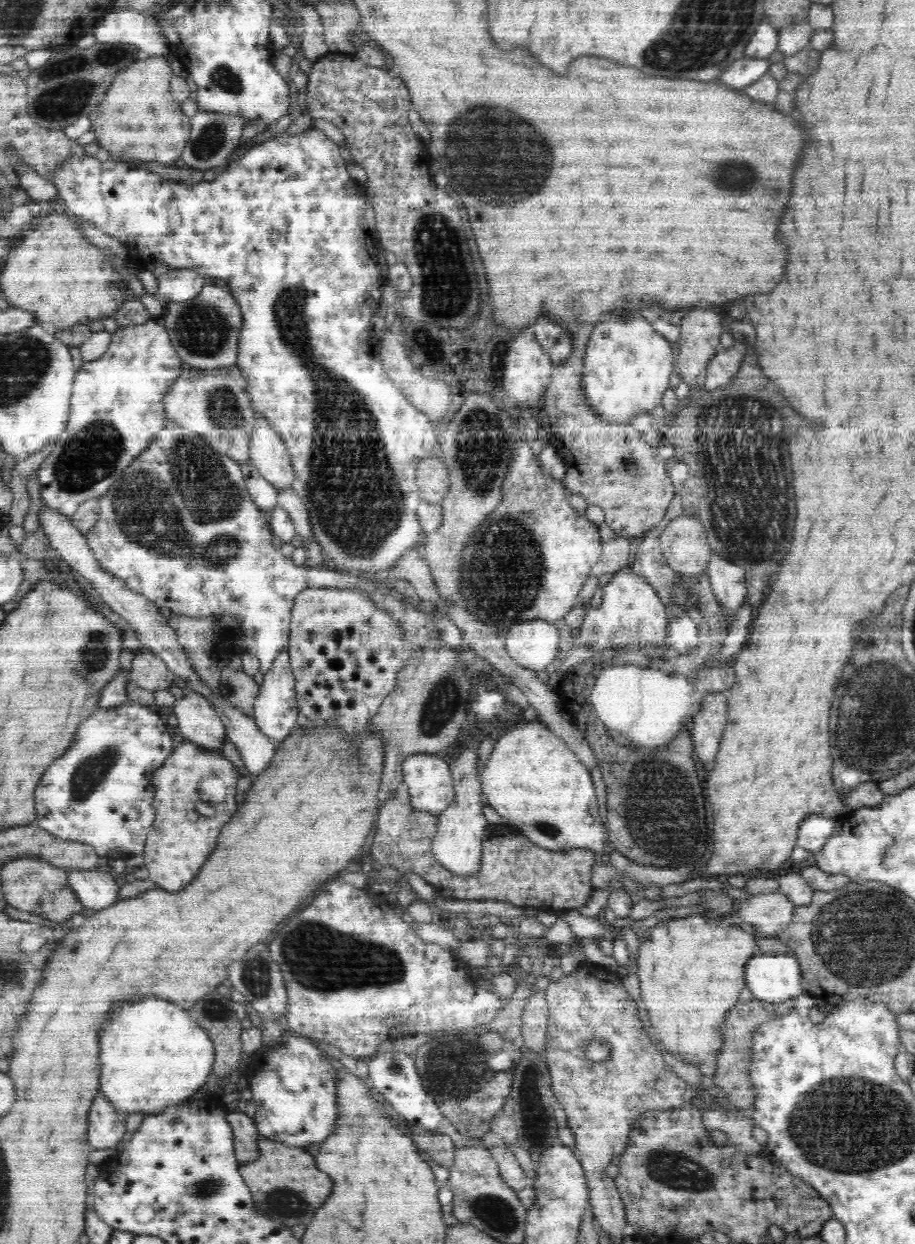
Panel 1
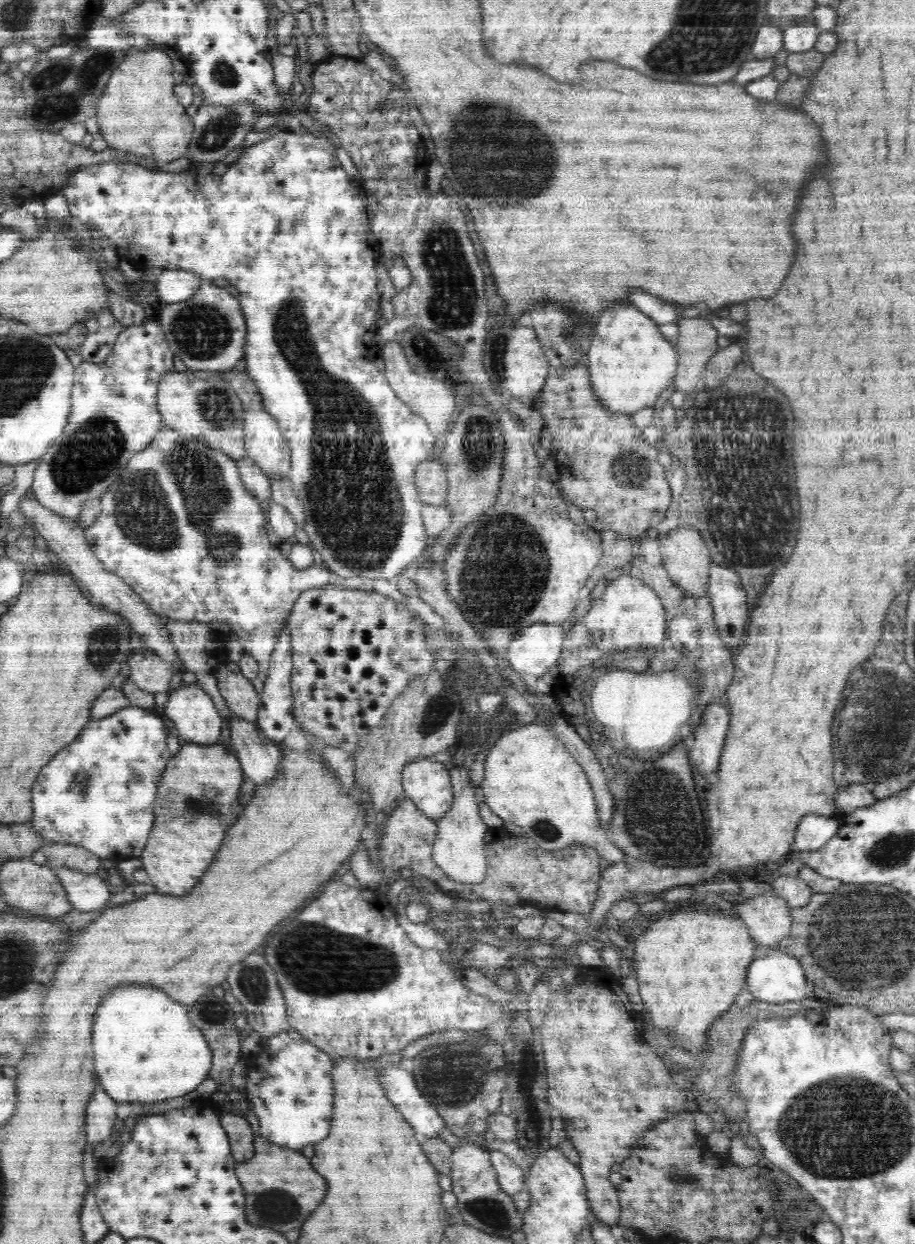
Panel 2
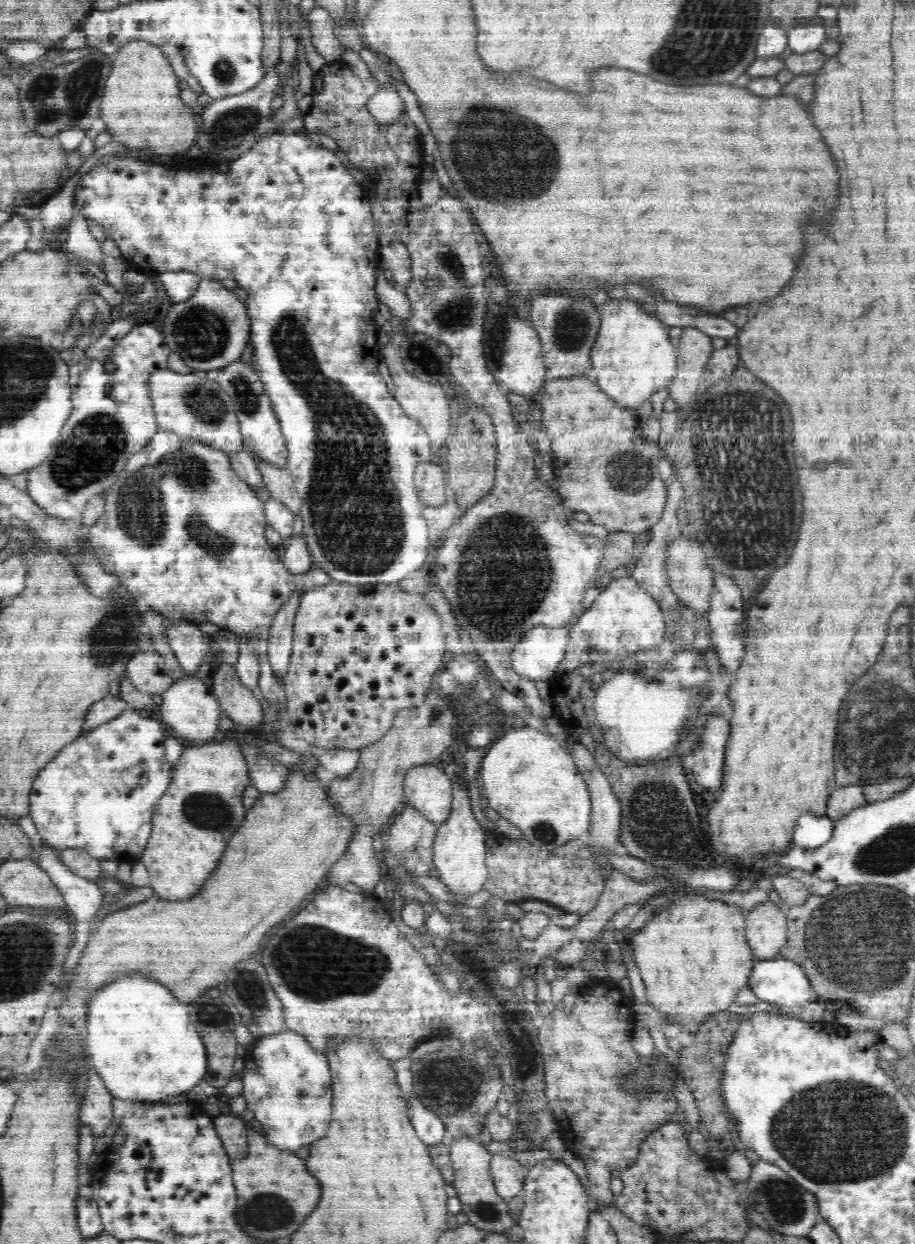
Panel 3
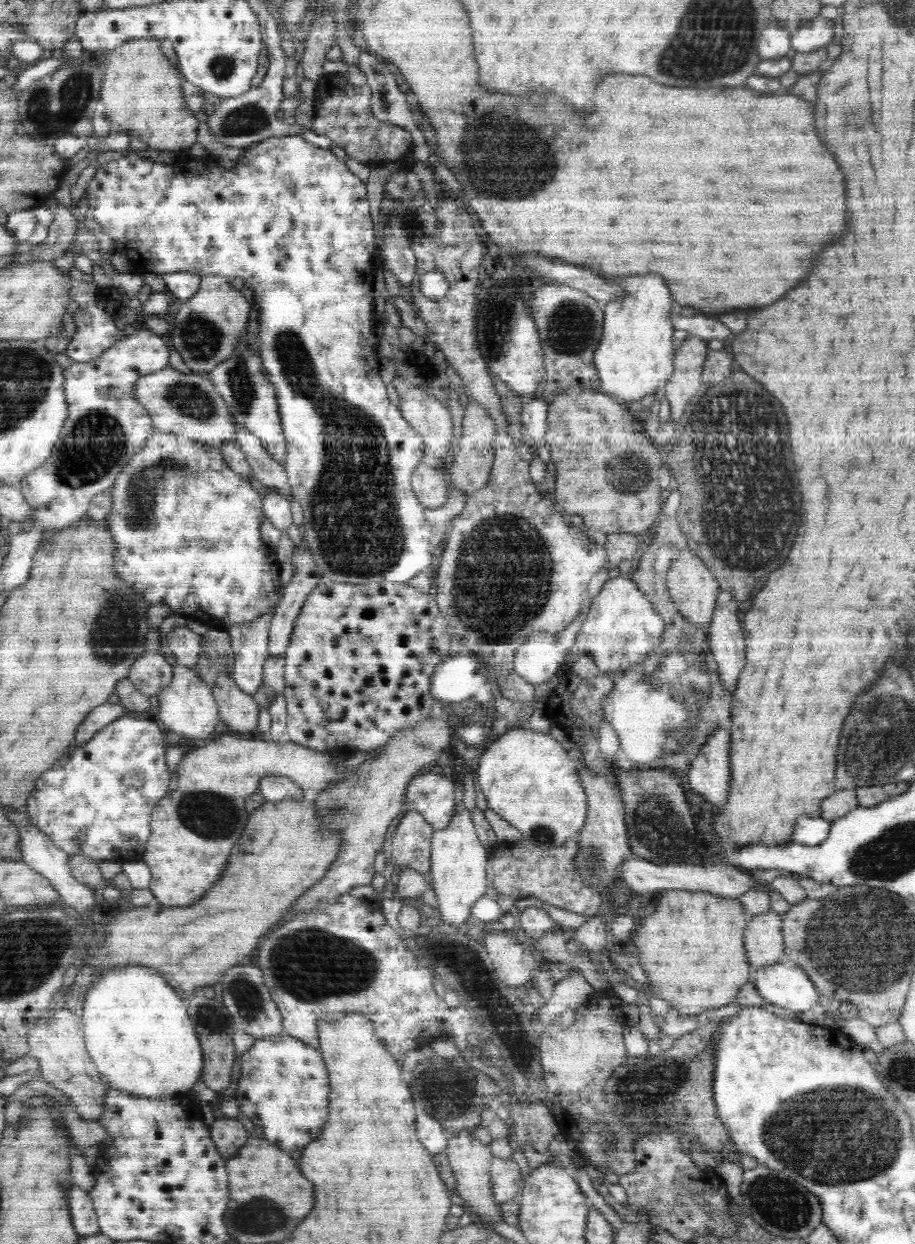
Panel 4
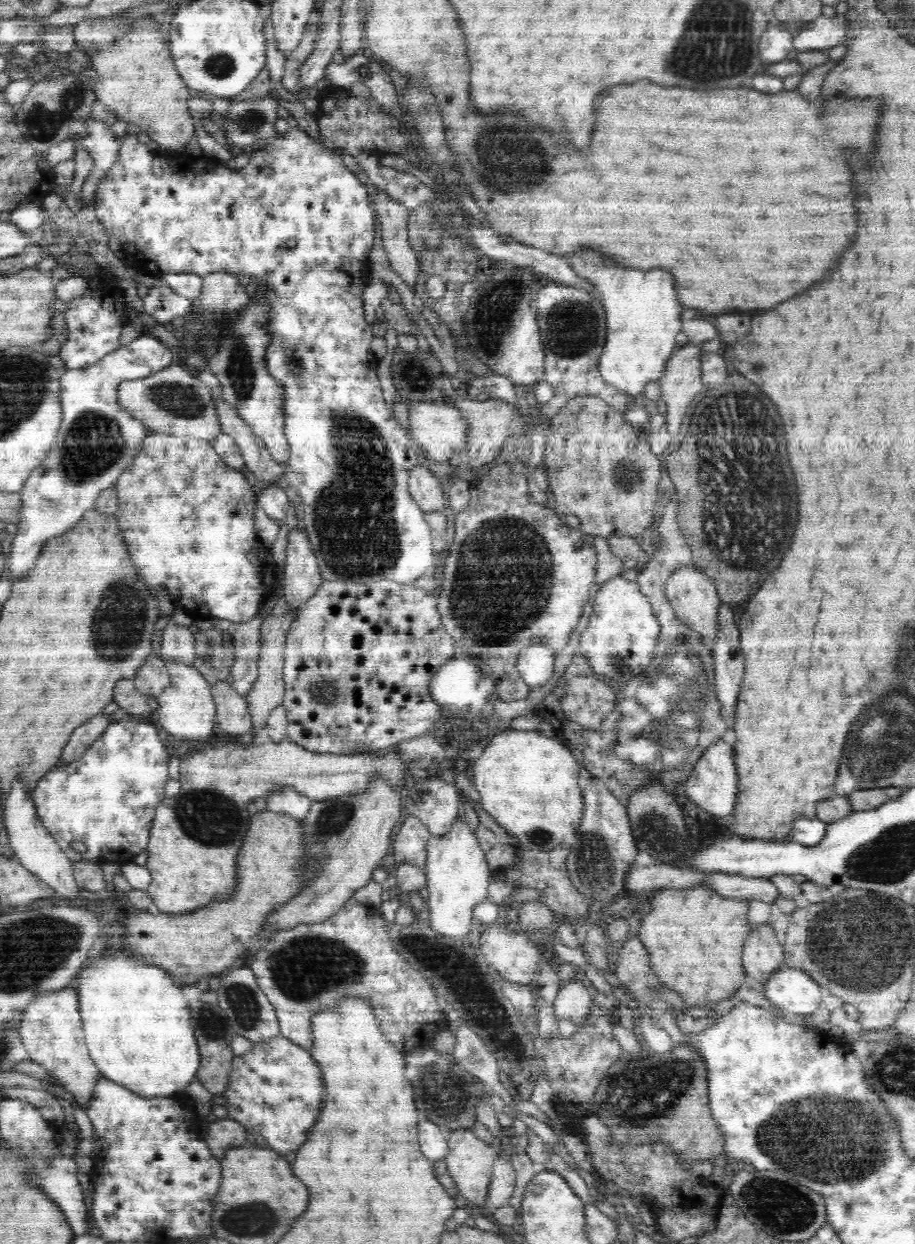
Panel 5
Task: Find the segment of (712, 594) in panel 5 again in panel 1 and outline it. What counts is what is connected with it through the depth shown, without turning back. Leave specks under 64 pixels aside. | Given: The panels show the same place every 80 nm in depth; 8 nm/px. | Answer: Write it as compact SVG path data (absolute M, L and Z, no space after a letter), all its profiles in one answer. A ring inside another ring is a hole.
M695 514L681 515L670 521L662 532L659 532L658 544L666 559L669 568L676 574L683 574L686 578L698 578L702 572L707 570L711 556L711 548L707 541L707 533L704 532L702 519Z

